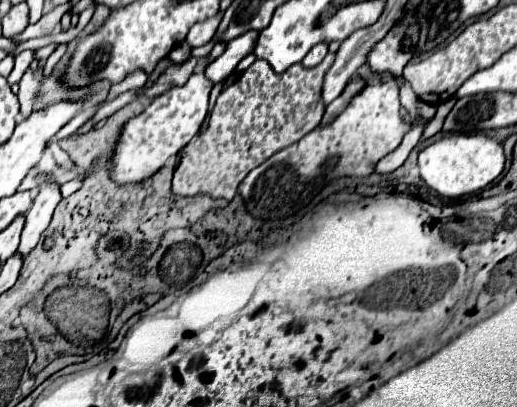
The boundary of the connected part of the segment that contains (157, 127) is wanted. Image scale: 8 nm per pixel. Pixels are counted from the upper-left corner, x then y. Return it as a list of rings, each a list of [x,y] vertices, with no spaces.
[[[200,72],[192,74],[184,86],[174,86],[172,90],[164,92],[162,96],[154,98],[140,116],[134,116],[124,126],[114,158],[112,158],[112,178],[120,184],[142,182],[160,170],[164,164],[178,156],[182,150],[200,130],[206,114],[208,114],[208,98],[212,90],[212,82]]]

